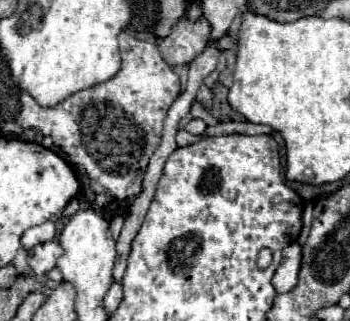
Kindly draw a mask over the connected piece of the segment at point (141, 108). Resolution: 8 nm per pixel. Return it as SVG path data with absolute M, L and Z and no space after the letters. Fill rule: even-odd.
M121 32L119 46L121 46L123 64L113 78L95 84L93 88L79 90L55 106L41 106L27 92L21 90L19 96L21 112L17 116L17 122L23 128L37 128L41 130L43 136L51 136L53 144L61 148L75 166L87 172L89 184L95 194L109 194L117 200L133 200L137 196L137 190L141 190L141 174L145 174L145 166L149 164L149 158L159 146L165 114L169 106L175 102L177 94L181 92L181 86L179 86L179 76L163 60L157 44L143 42Z

